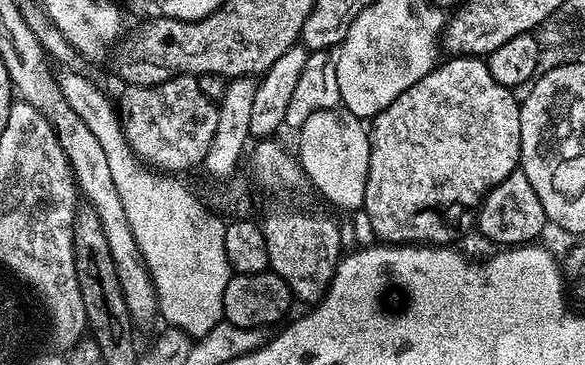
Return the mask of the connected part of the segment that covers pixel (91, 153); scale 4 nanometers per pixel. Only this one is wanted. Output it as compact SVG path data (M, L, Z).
M75 114L75 121L67 123L57 121L54 132L57 134L63 153L69 162L72 179L78 192L83 194L84 202L93 207L102 222L103 234L107 237L107 246L111 251L111 259L115 261L116 276L119 277L120 288L123 289L124 301L128 313L141 323L158 312L157 296L153 283L145 266L135 237L131 233L131 225L127 222L127 212L123 209L123 201L119 201L119 189L115 189L115 181L111 181L111 168L107 165L107 153L103 153L103 145L99 145L95 133L87 129L87 124Z

